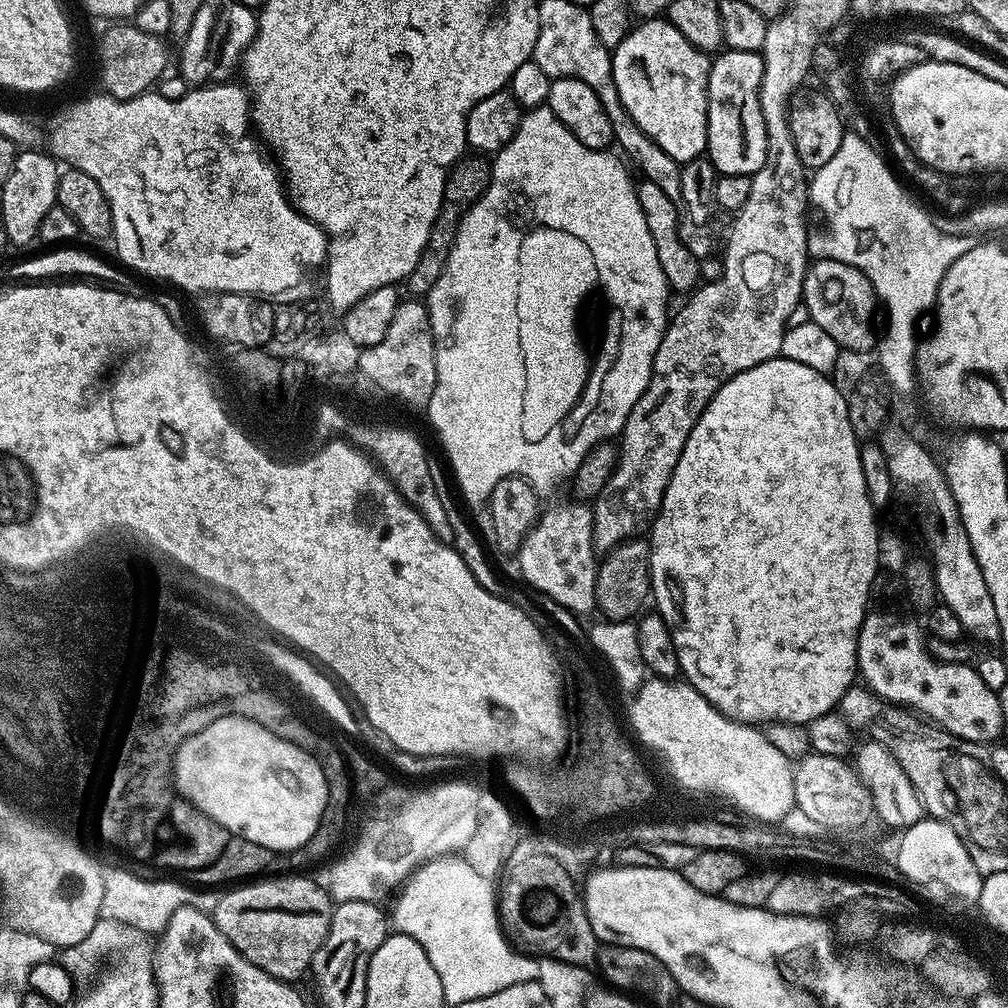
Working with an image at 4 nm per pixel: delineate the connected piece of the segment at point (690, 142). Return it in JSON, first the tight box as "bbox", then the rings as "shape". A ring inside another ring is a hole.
{"bbox":[611,18,709,162],"shape":[[[648,18],[637,23],[618,47],[611,49],[614,85],[621,98],[621,104],[637,123],[670,158],[683,162],[699,160],[708,146],[708,69],[709,53],[700,51],[667,20]]]}

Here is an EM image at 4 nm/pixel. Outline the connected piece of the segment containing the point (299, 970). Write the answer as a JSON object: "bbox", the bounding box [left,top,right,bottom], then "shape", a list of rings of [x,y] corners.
{"bbox":[211,874,334,982],"shape":[[[280,874],[278,878],[271,876],[246,882],[223,891],[211,912],[212,920],[225,934],[227,940],[259,969],[266,970],[276,980],[296,982],[311,967],[314,954],[321,948],[329,924],[332,921],[334,902],[327,889],[304,874]]]}

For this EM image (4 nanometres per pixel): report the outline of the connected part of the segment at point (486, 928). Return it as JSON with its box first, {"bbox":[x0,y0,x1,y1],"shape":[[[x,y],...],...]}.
{"bbox":[390,854,537,1006],"shape":[[[440,854],[422,864],[404,881],[399,892],[396,909],[390,912],[391,923],[399,935],[414,938],[414,942],[426,950],[426,958],[430,958],[438,978],[442,978],[444,1000],[449,1006],[484,998],[537,975],[537,961],[513,947],[504,935],[498,915],[497,895],[491,894],[480,873],[474,873],[459,855]]]}

